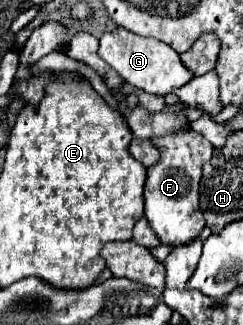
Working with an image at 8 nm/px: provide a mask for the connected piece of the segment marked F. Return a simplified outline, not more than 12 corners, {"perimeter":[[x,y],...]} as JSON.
{"perimeter":[[183,129],[151,137],[145,217],[161,243],[205,227],[201,165],[213,145]]}

